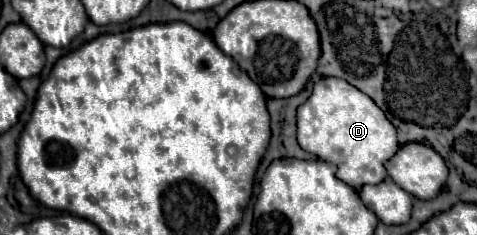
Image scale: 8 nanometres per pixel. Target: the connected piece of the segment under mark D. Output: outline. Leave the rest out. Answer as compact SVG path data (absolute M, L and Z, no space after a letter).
M320 79L312 95L298 107L298 143L304 151L338 167L338 179L354 189L386 179L384 163L400 149L396 129L384 111L362 91L344 79Z

